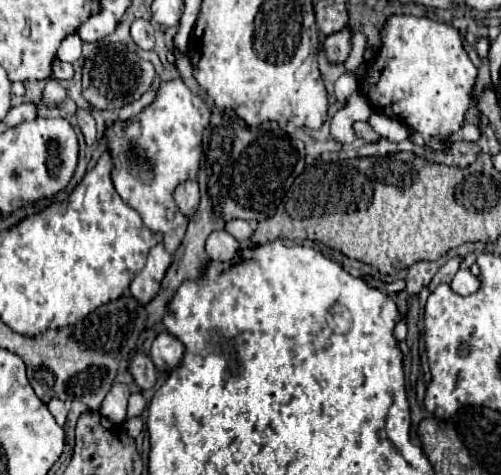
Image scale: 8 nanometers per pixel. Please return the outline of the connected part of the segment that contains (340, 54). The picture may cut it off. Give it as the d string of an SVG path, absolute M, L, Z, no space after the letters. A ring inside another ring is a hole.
M346 26L344 30L338 30L330 36L326 36L324 50L326 50L330 62L334 62L334 64L344 62L352 50L352 28Z

